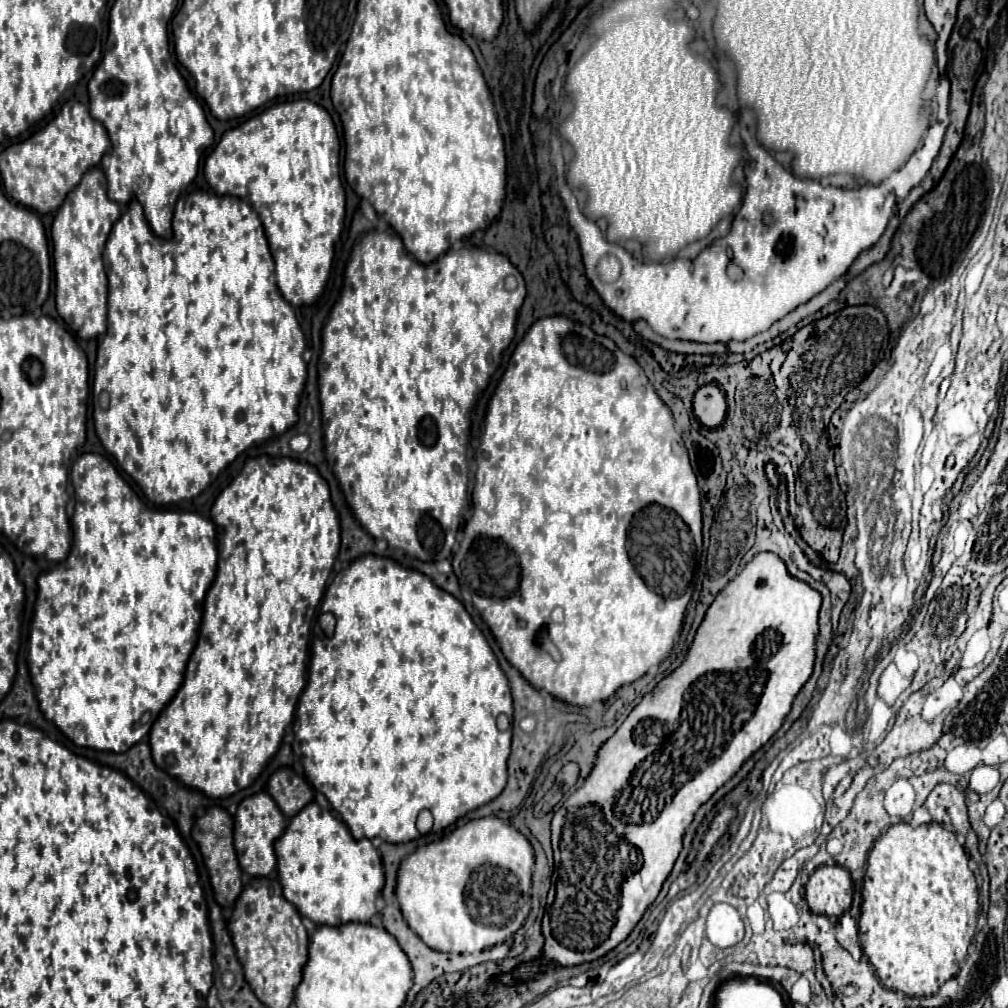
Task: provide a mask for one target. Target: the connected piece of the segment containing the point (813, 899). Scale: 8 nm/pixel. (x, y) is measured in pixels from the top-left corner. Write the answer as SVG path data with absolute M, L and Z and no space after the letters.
M817 867L805 885L805 901L813 913L839 917L851 907L853 881L845 867Z

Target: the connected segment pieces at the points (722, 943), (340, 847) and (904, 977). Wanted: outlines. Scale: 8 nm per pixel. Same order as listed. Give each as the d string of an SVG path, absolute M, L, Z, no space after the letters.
M717 903L711 907L707 917L707 939L717 949L727 949L743 941L745 927L735 907L727 903Z
M315 801L309 803L301 813L297 813L285 833L275 843L277 851L277 875L283 885L283 895L289 903L297 907L303 917L309 917L315 925L339 927L345 923L369 923L377 915L377 897L385 885L383 863L377 849L369 839L355 841L349 827L337 819L333 813L323 811Z
M897 823L875 841L867 859L863 883L859 939L863 953L869 957L869 963L875 967L875 973L885 987L911 997L935 995L945 981L959 973L967 949L977 933L977 913L977 881L969 869L969 857L957 843L953 831L947 831L939 823L919 827Z

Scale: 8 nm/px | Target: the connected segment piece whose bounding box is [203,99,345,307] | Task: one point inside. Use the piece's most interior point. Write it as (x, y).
(285, 161)

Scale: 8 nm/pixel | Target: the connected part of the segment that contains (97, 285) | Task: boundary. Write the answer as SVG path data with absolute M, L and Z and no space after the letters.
M93 167L81 183L67 195L59 207L51 237L53 237L53 267L55 267L55 301L57 311L79 339L99 339L107 331L107 273L103 267L103 247L111 227L119 221L121 207L107 197L107 179L101 167Z

